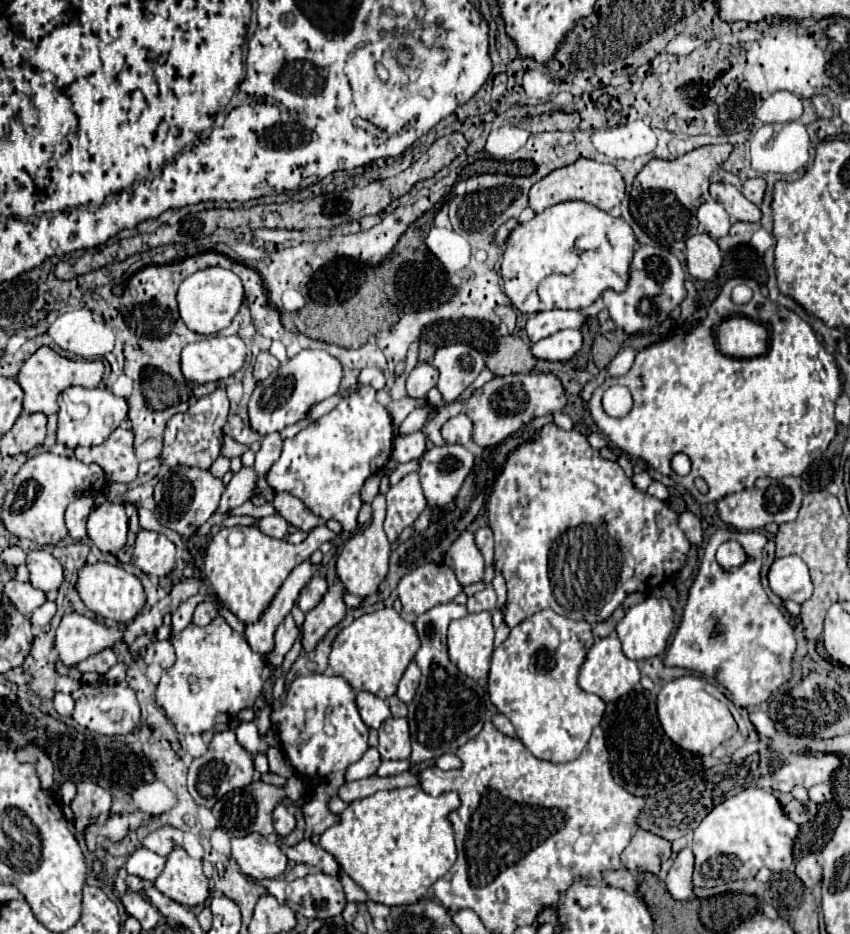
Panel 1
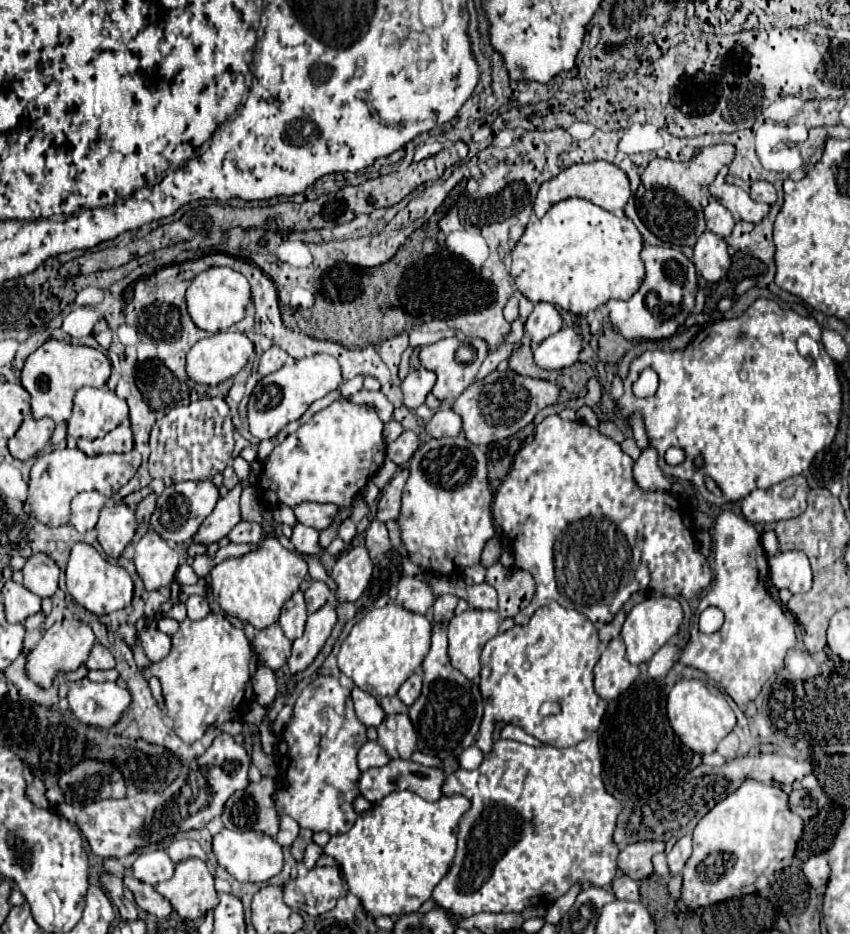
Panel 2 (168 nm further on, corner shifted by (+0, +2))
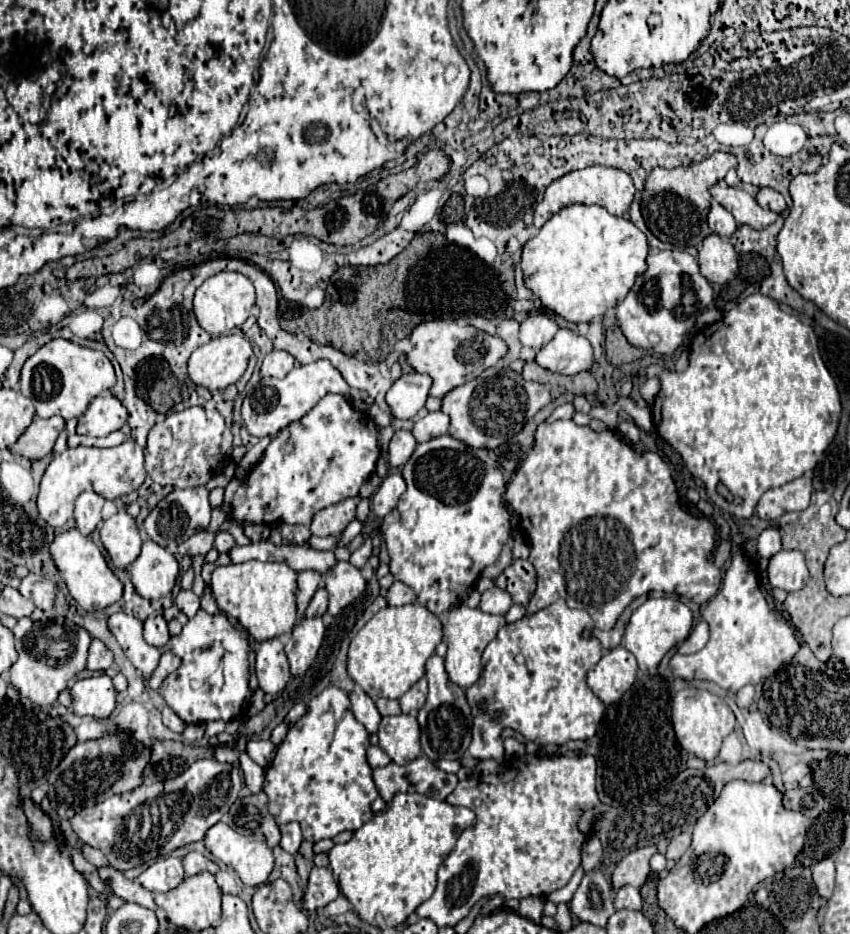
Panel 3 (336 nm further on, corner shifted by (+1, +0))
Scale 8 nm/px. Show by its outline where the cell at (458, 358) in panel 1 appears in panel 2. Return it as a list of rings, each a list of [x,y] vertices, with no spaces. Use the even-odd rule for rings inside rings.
[[[443,338],[429,346],[421,348],[419,360],[421,366],[437,374],[437,382],[433,386],[433,394],[439,400],[455,400],[469,384],[475,382],[479,366],[483,364],[485,356],[489,354],[489,344],[481,338],[475,340],[457,340],[457,338]]]

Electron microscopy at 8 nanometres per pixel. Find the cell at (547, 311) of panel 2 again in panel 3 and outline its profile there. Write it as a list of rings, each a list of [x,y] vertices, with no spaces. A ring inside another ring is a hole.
[[[534,314],[520,324],[520,342],[524,346],[540,350],[544,344],[548,344],[554,338],[556,332],[558,332],[558,324],[550,316]]]

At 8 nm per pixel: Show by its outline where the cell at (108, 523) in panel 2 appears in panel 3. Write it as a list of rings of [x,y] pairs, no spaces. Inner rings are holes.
[[[118,510],[114,516],[102,522],[102,544],[116,568],[126,568],[138,556],[142,546],[134,518],[126,510]]]

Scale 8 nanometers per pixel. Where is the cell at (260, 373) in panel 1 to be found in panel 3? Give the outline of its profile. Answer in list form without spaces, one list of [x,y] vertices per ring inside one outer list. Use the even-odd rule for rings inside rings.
[[[272,350],[270,354],[264,356],[260,374],[262,376],[274,376],[274,378],[284,378],[292,368],[294,368],[294,358],[288,352],[282,350]]]

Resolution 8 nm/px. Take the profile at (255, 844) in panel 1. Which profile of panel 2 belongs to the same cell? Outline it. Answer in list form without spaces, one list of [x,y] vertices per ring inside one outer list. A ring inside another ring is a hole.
[[[223,828],[219,834],[213,836],[213,854],[217,856],[219,866],[223,866],[239,882],[267,882],[283,868],[281,846],[265,832],[233,832]]]

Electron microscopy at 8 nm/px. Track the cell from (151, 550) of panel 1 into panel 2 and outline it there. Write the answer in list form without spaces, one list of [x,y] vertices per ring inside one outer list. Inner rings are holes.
[[[149,530],[135,544],[135,568],[139,578],[145,584],[145,590],[159,590],[169,586],[175,580],[179,566],[179,554],[167,546],[167,542],[155,532]]]

